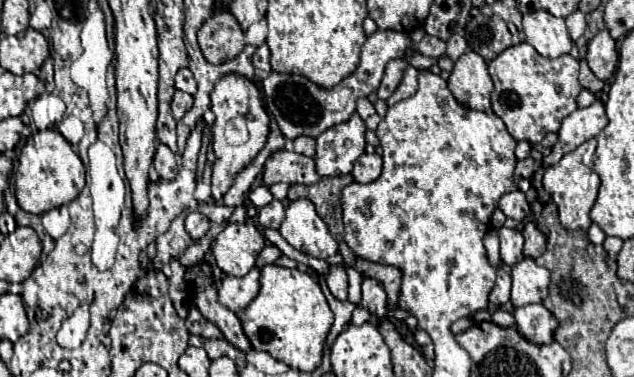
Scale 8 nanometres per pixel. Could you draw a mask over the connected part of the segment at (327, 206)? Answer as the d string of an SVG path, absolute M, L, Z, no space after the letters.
M350 174L348 176L334 176L334 178L328 176L328 178L322 178L318 184L312 184L312 186L292 186L290 194L288 194L290 200L308 198L316 206L318 216L328 224L330 234L340 244L340 254L348 266L354 266L356 256L346 246L346 242L342 240L344 238L344 224L342 224L340 196L342 196L342 190L352 182L354 182L354 178Z

